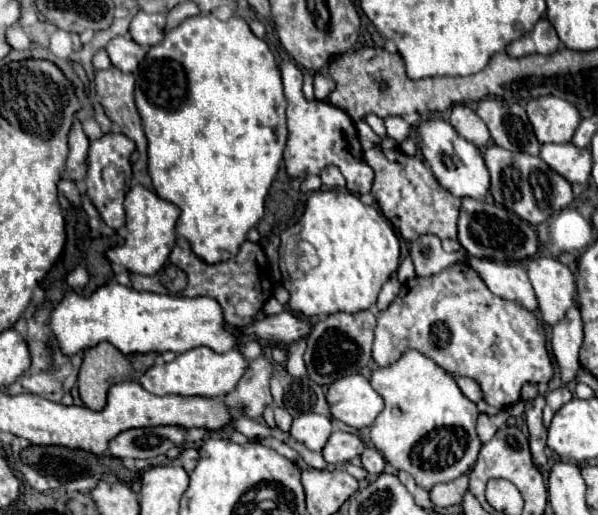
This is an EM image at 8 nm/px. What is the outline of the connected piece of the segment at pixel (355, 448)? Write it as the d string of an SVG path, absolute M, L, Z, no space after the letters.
M333 430L327 444L323 446L321 454L329 464L345 464L351 458L359 456L363 452L363 448L365 448L365 444L359 440L359 436Z

